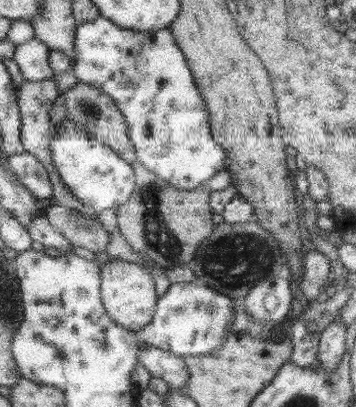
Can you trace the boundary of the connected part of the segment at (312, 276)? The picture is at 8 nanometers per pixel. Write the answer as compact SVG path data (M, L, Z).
M310 249L304 257L305 272L303 277L298 282L298 287L303 294L312 300L320 294L322 286L325 287L326 281L332 275L330 271L330 259L328 259L322 252L316 249Z

